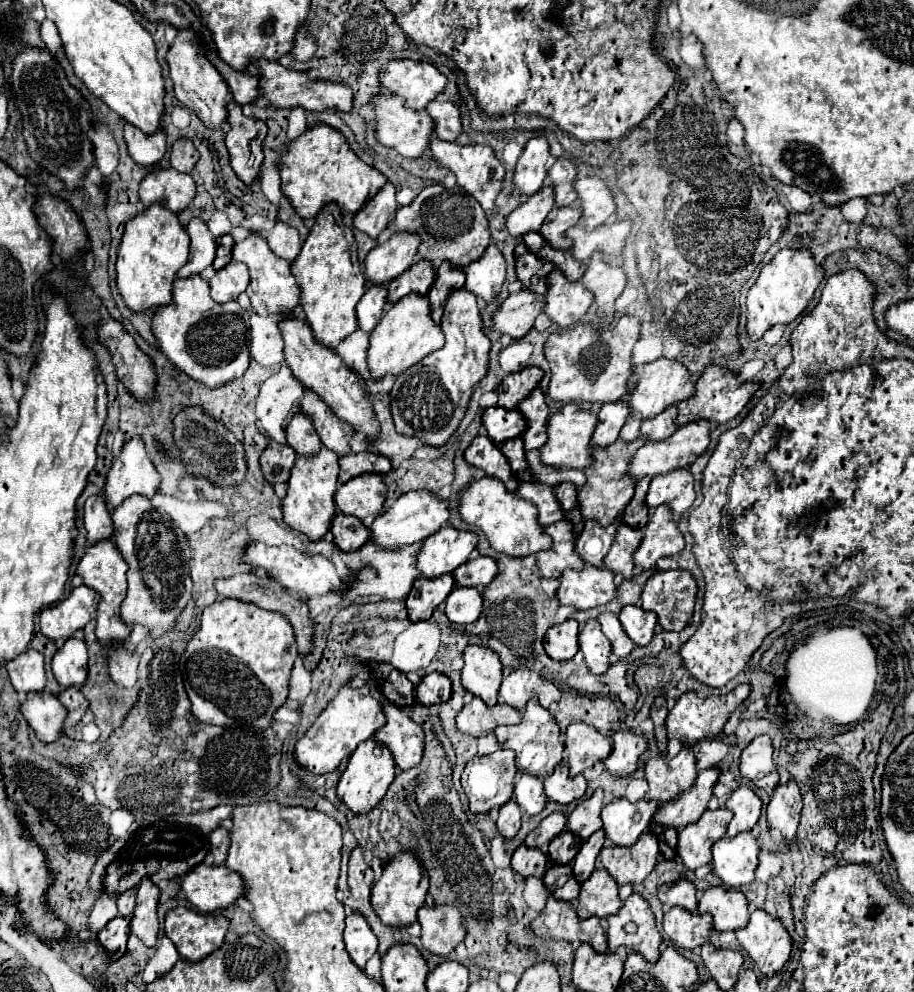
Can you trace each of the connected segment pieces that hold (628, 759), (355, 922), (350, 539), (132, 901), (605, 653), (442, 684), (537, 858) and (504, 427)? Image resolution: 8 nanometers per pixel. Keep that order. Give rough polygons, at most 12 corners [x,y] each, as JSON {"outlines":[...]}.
{"outlines":[[[634,731],[612,733],[610,773],[624,777],[638,767],[648,741]],[[360,913],[346,917],[344,943],[360,969],[378,949]],[[336,513],[332,535],[342,551],[356,551],[370,539],[360,519]],[[136,889],[124,891],[118,899],[120,915],[132,915]],[[590,619],[578,637],[590,673],[608,671],[612,645]],[[430,673],[416,687],[422,705],[448,701],[452,681],[444,673]],[[520,845],[512,869],[522,877],[544,877],[548,855]],[[488,407],[482,421],[498,445],[526,431],[516,409]]]}

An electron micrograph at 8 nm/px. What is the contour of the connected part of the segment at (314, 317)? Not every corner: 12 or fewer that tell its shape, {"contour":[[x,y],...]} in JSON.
{"contour":[[336,203],[316,215],[292,273],[314,337],[358,329],[366,277]]}

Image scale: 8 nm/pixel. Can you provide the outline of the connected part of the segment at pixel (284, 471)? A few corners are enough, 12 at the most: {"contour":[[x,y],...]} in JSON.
{"contour":[[270,441],[260,457],[268,483],[286,483],[296,453]]}

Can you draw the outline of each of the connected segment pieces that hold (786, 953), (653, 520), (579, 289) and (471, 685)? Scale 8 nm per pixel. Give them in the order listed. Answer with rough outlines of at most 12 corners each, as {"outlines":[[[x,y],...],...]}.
{"outlines":[[[754,911],[736,931],[764,975],[788,961],[792,937],[778,917]],[[668,505],[644,527],[634,563],[650,569],[660,557],[680,553],[684,535]],[[550,273],[544,313],[572,327],[594,303],[580,283]],[[486,645],[464,649],[462,685],[496,705],[504,677]]]}

